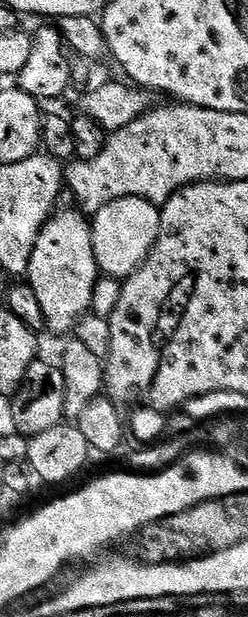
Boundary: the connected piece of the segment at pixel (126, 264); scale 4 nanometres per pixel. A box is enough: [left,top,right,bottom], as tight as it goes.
[91,198,161,280]

